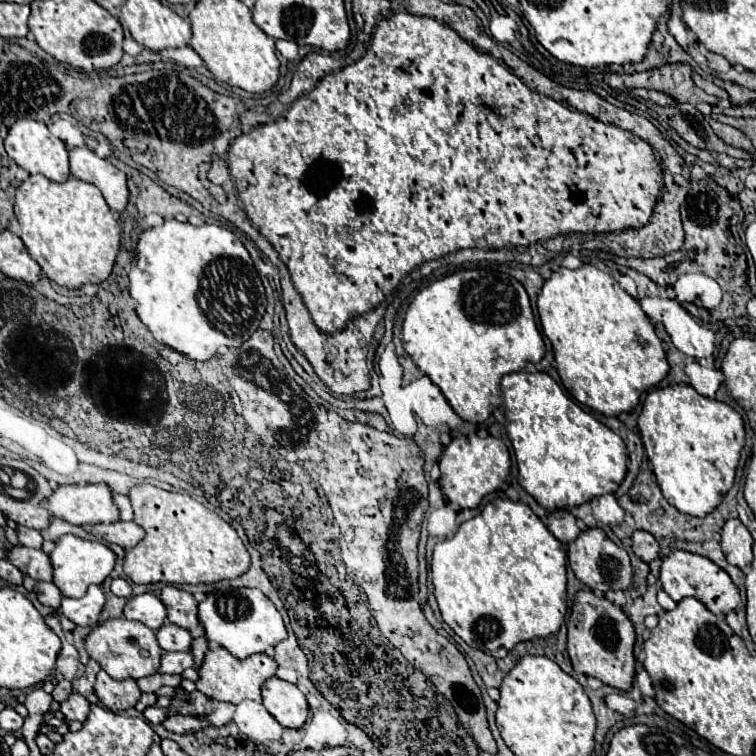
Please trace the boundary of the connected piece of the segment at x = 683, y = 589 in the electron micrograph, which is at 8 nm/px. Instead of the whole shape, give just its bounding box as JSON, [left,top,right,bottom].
[660,550,742,616]

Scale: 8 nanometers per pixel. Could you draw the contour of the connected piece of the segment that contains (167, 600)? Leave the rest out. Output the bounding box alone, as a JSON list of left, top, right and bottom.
[160,586,200,630]

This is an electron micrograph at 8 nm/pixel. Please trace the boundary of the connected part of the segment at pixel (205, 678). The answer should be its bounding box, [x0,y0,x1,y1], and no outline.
[196,646,278,704]

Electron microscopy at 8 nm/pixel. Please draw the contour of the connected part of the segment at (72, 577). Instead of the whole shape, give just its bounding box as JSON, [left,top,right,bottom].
[50,534,116,598]

